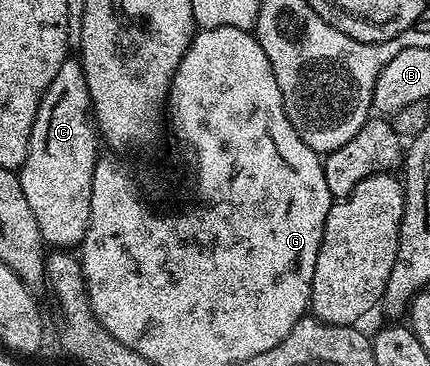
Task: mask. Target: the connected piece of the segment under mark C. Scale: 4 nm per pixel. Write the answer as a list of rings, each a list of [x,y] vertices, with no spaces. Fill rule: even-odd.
[[[66,59],[42,95],[26,159],[18,170],[22,195],[26,195],[26,203],[30,203],[34,219],[38,219],[38,231],[45,246],[68,251],[83,242],[90,223],[90,191],[98,160],[96,141],[98,126],[92,116],[83,64]]]

